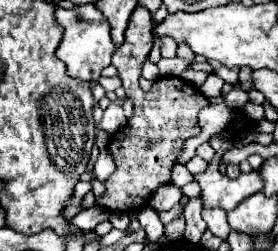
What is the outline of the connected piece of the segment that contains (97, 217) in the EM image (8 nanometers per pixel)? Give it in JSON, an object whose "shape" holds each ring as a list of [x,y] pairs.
{"shape":[[[91,206],[89,210],[83,210],[79,212],[77,216],[73,216],[69,222],[75,226],[75,228],[81,228],[81,230],[95,230],[95,226],[103,220],[109,218],[109,210],[103,210],[99,206]]]}

